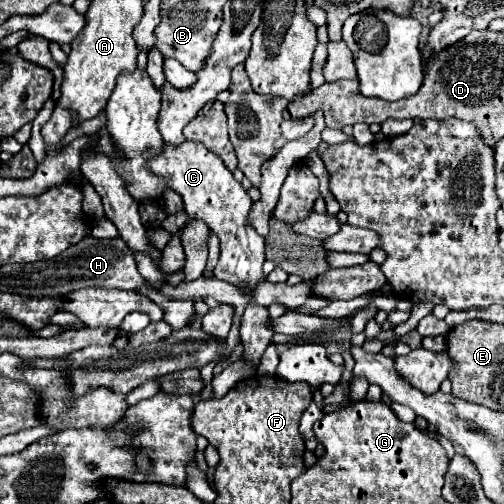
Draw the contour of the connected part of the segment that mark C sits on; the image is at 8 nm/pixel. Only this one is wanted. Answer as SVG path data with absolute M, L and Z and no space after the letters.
M182 142L182 144L164 144L162 152L148 160L146 168L154 176L162 176L166 186L172 188L184 200L184 212L196 220L204 220L212 232L220 238L220 260L214 268L214 276L228 284L254 290L266 276L262 274L264 264L264 238L252 230L248 224L248 212L252 200L240 182L234 180L232 172L224 168L224 162L212 154L200 142Z

